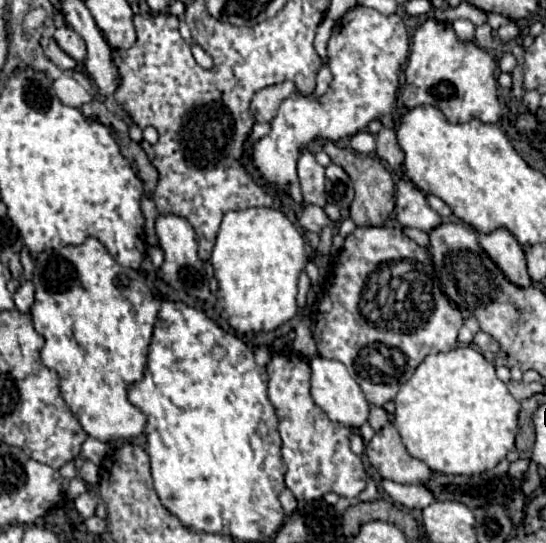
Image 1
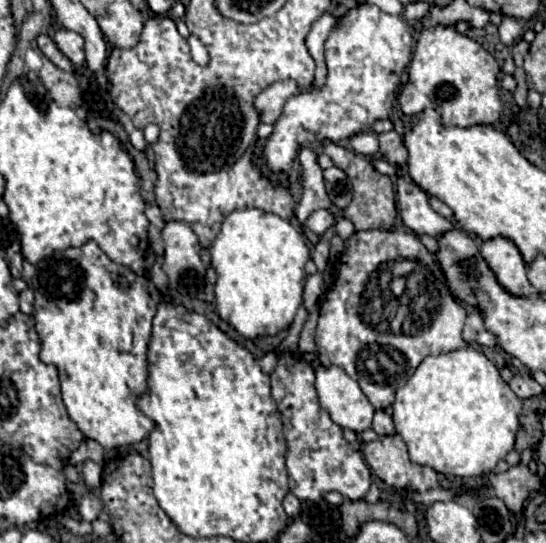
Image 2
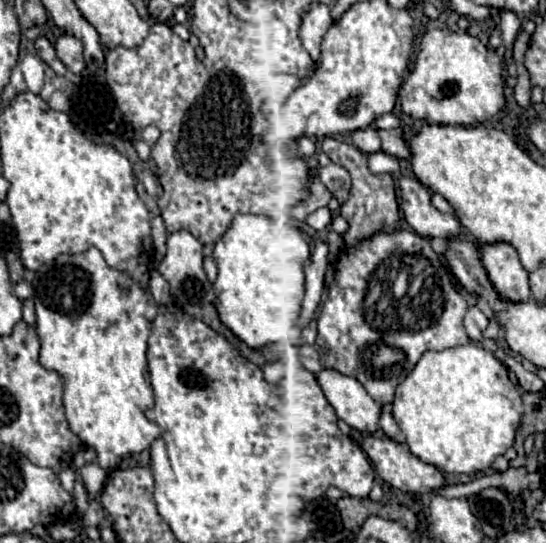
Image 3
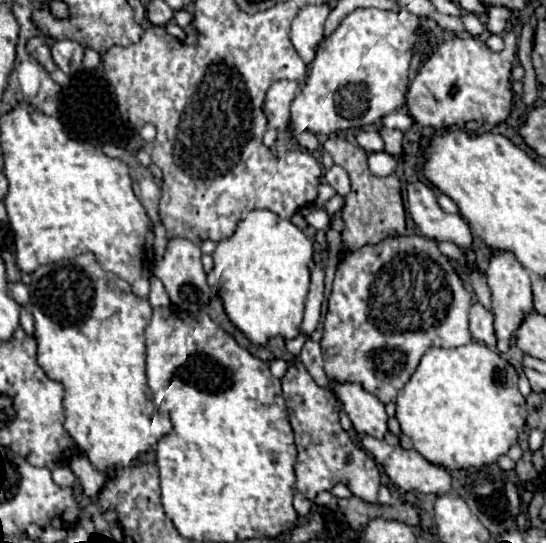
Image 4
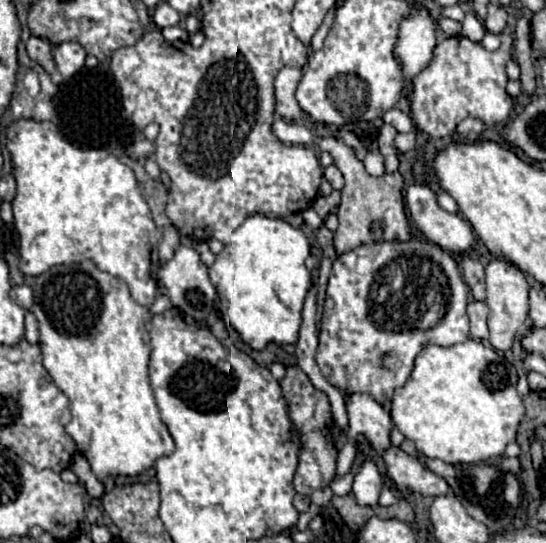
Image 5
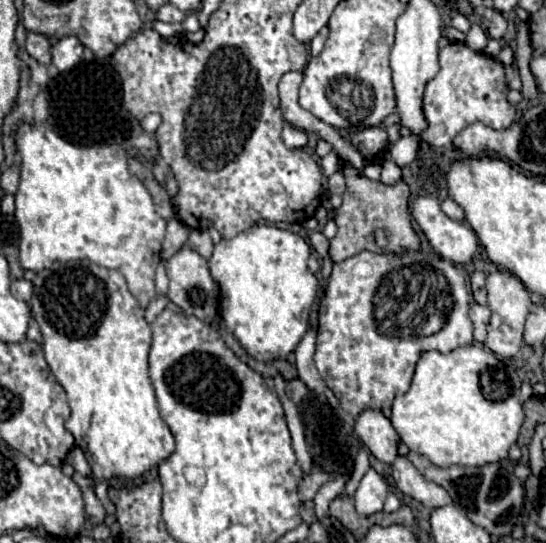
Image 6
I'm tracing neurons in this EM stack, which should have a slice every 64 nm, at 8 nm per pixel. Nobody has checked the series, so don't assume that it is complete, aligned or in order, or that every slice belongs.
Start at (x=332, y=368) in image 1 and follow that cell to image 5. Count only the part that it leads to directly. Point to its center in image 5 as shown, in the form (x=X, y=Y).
(x=366, y=417)

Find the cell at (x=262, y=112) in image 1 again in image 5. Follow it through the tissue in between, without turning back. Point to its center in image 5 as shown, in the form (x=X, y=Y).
(x=287, y=80)

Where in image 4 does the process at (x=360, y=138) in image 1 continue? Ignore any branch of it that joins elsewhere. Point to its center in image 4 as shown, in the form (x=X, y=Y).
(x=371, y=140)

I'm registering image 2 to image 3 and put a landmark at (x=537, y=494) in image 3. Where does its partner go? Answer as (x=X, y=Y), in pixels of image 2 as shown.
(x=537, y=498)

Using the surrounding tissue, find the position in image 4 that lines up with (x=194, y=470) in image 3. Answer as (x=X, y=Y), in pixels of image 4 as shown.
(x=197, y=461)

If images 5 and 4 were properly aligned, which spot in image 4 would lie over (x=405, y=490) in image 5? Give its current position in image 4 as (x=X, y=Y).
(x=409, y=491)

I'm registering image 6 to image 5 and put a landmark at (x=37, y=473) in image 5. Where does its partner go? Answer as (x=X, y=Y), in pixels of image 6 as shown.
(x=36, y=467)

